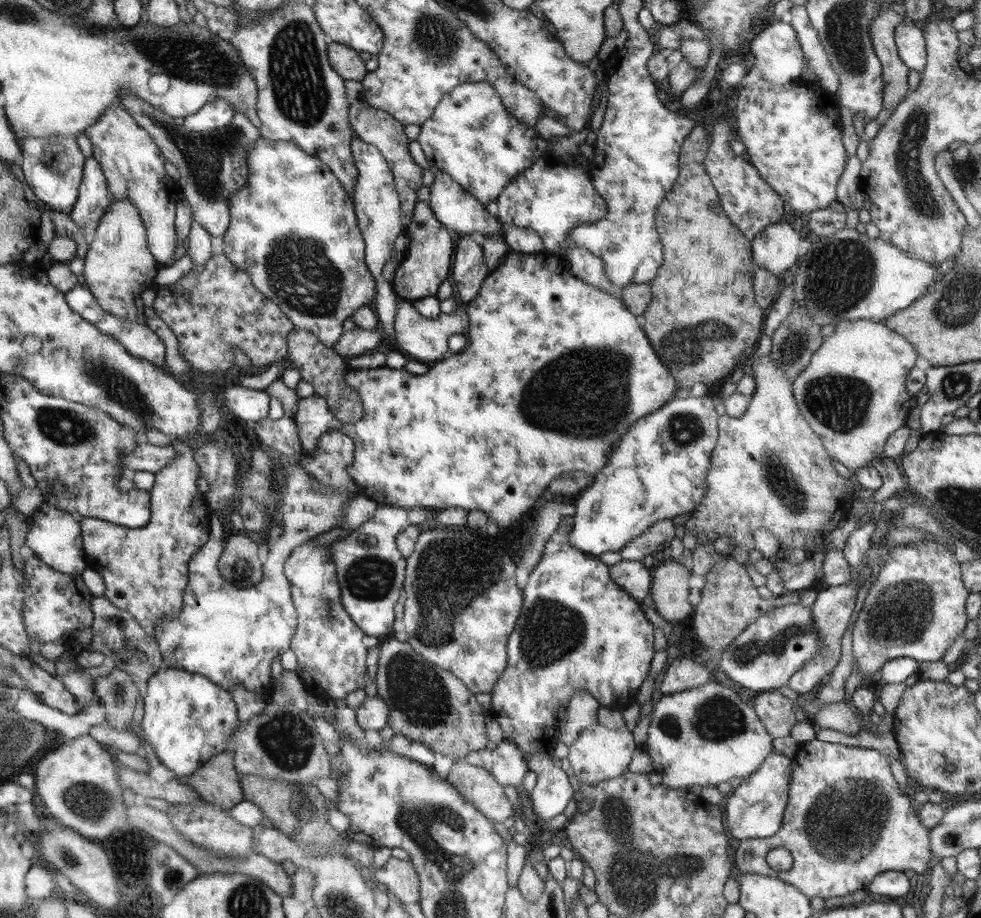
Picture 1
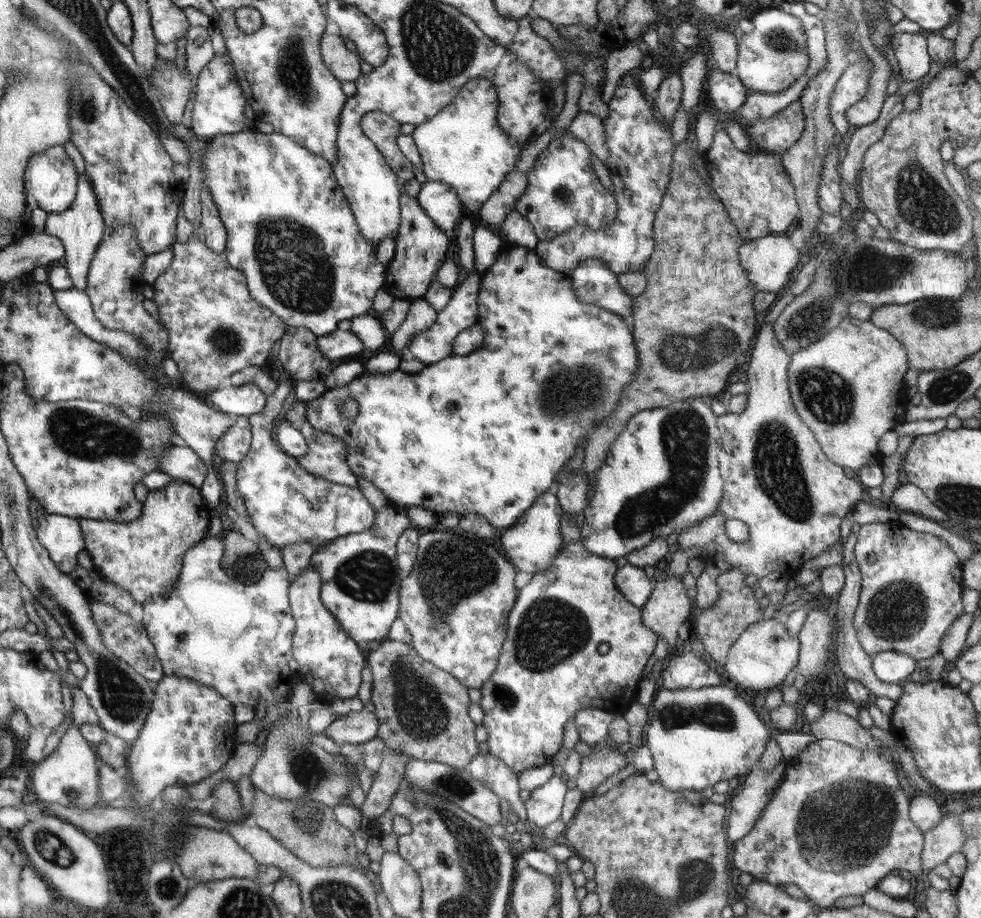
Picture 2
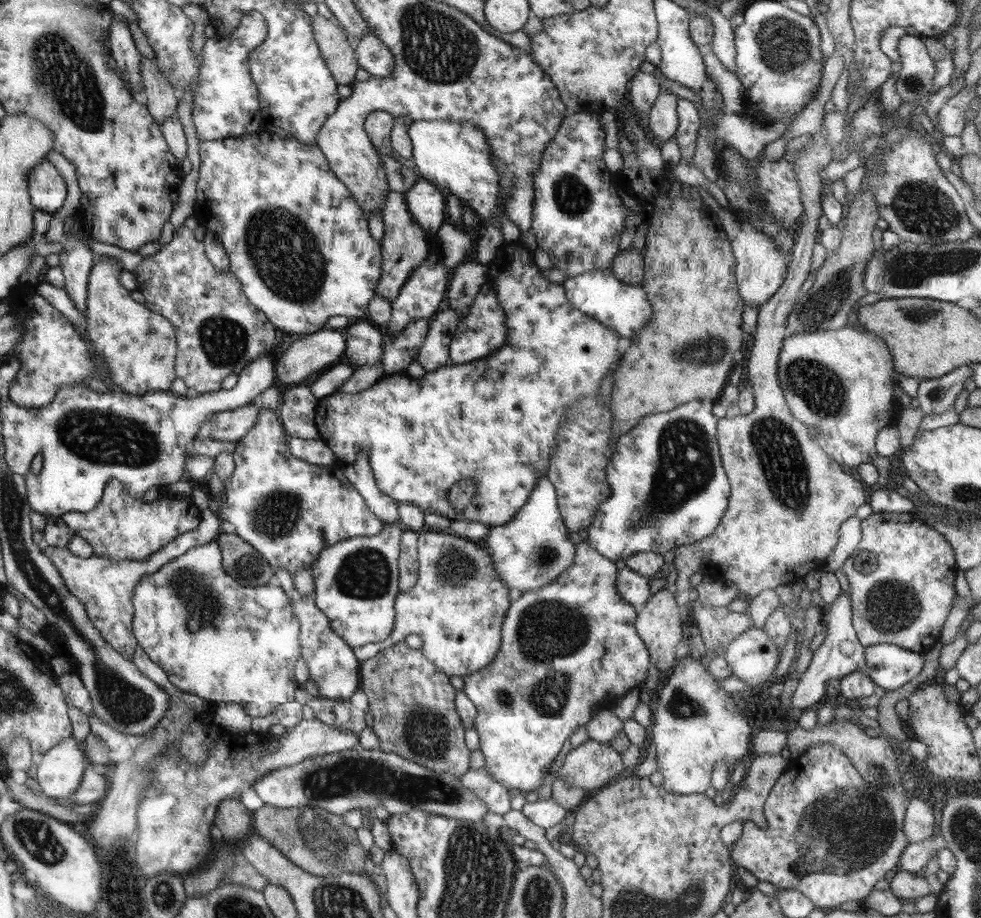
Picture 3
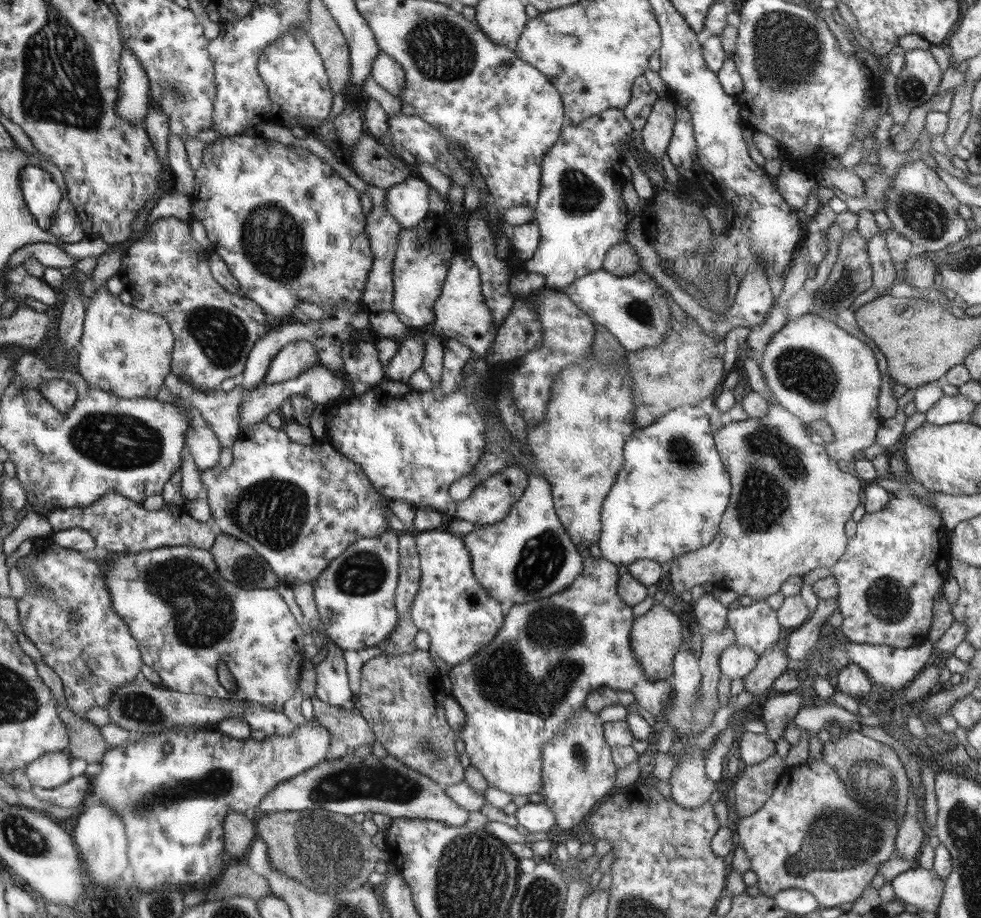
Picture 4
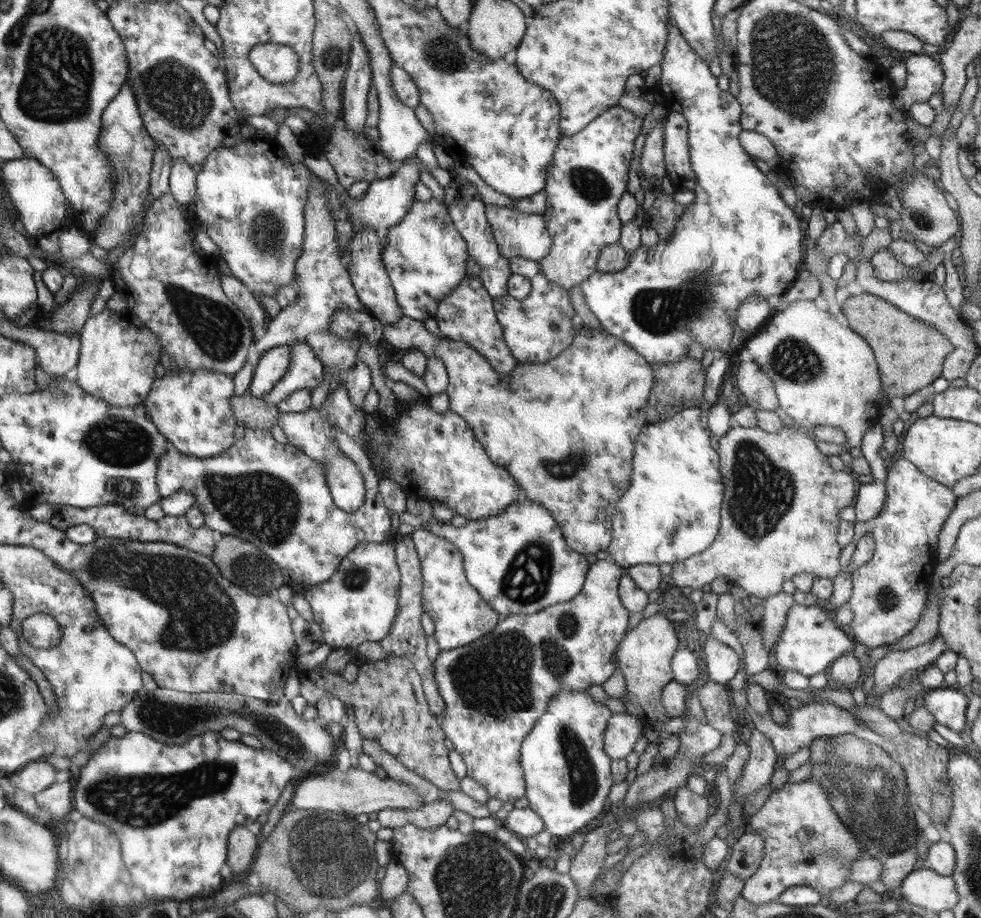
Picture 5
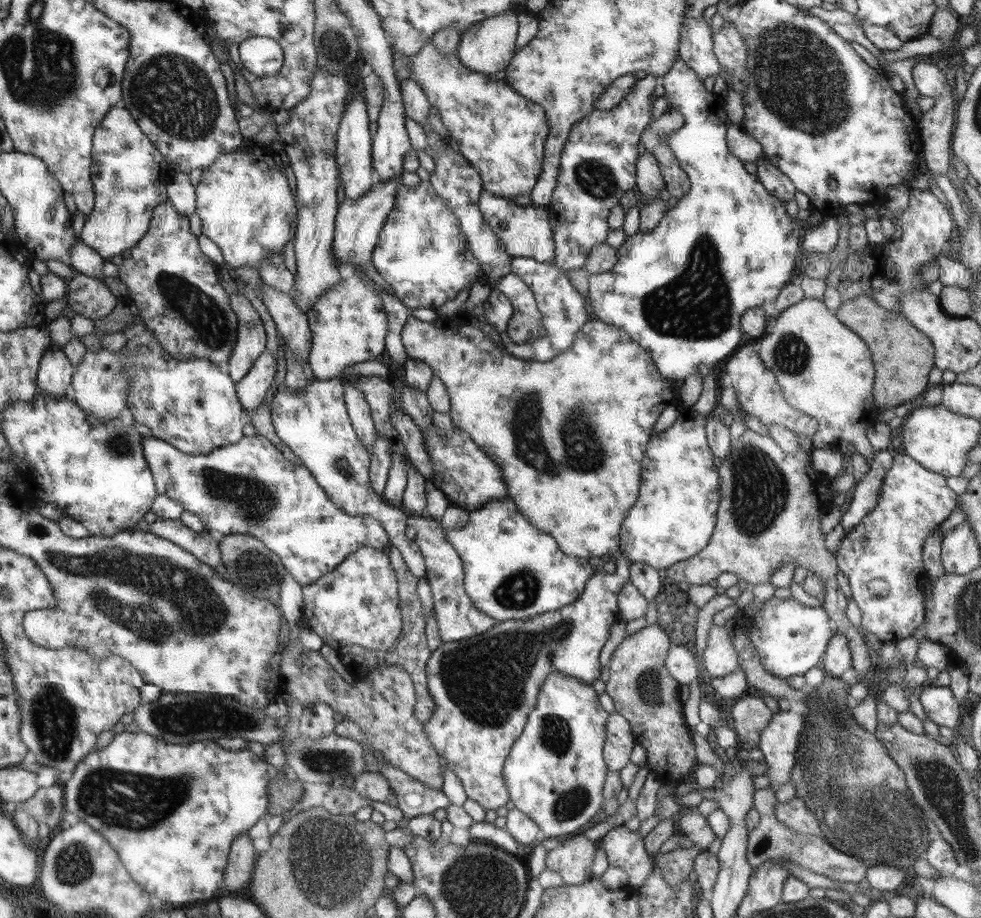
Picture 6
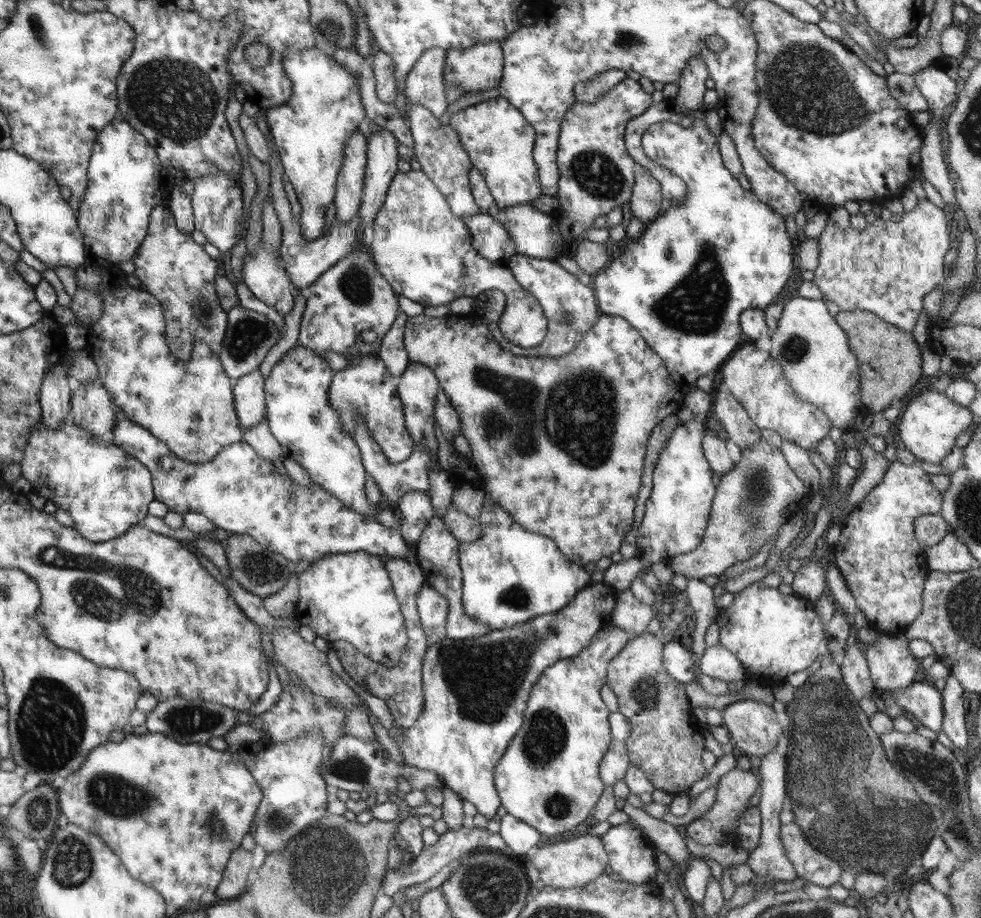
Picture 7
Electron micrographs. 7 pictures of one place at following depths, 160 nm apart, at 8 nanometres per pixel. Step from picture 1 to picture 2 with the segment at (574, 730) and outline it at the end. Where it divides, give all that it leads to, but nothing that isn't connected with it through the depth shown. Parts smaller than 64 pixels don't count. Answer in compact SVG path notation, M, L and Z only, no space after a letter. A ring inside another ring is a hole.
M581 708L575 714L575 724L582 742L592 745L609 738L609 726L614 713L600 708Z

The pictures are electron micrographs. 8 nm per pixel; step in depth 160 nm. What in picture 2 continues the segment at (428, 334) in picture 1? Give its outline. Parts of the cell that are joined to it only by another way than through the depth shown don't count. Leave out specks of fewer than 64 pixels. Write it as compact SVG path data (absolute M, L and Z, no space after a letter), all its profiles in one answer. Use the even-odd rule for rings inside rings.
M480 273L462 278L459 285L453 289L450 302L440 312L437 312L435 323L425 331L414 335L407 349L407 355L417 358L425 365L434 364L439 360L444 360L447 356L453 355L453 342L456 335L477 322L477 298L480 285Z

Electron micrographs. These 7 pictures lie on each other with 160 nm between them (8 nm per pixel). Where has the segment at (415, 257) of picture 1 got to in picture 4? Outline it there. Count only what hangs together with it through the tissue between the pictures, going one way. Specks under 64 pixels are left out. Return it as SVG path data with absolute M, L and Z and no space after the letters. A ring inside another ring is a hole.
M310 134L304 140L300 140L302 148L309 148L310 152L313 152L316 156L320 156L322 160L328 161L330 165L338 173L341 173L343 177L354 188L357 188L359 192L364 191L370 195L372 201L372 212L366 216L368 224L366 231L368 231L369 240L371 243L372 251L374 252L374 264L372 264L372 270L369 272L368 284L364 290L364 294L361 296L364 309L369 313L372 312L384 312L385 310L393 310L393 268L395 254L398 252L398 246L400 246L400 234L402 232L401 224L398 224L397 220L394 220L393 216L390 216L389 206L387 206L386 196L388 192L385 192L384 188L378 188L372 184L368 184L361 179L348 165L341 163L339 158L324 144L319 138Z

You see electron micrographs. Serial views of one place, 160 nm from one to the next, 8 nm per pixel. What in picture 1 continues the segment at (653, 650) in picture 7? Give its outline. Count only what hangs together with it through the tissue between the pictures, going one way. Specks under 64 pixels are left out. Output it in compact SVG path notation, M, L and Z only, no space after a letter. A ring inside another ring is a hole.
M671 559L659 564L651 573L650 594L656 612L672 624L684 620L693 611L693 605L688 601L691 575L688 562Z

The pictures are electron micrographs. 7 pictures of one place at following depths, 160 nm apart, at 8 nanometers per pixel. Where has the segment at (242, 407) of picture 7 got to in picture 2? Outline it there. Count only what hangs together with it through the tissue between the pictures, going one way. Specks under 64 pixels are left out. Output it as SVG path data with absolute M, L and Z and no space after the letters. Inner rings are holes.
M338 329L329 335L317 337L316 346L318 350L333 362L362 353L363 342L349 330Z

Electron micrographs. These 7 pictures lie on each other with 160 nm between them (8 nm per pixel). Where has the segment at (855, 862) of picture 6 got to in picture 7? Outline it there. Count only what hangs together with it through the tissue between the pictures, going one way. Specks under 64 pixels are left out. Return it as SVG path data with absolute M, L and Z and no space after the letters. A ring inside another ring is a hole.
M796 821L781 825L780 838L798 877L822 887L832 887L839 882L844 871L841 862L814 848Z

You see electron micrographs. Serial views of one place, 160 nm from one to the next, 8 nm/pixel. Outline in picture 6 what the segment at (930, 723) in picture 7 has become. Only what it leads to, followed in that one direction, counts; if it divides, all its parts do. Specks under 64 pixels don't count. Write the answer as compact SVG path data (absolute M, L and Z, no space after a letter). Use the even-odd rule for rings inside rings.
M932 684L924 690L919 689L918 696L927 718L939 726L946 726L956 731L961 722L962 706L956 701L950 688Z

